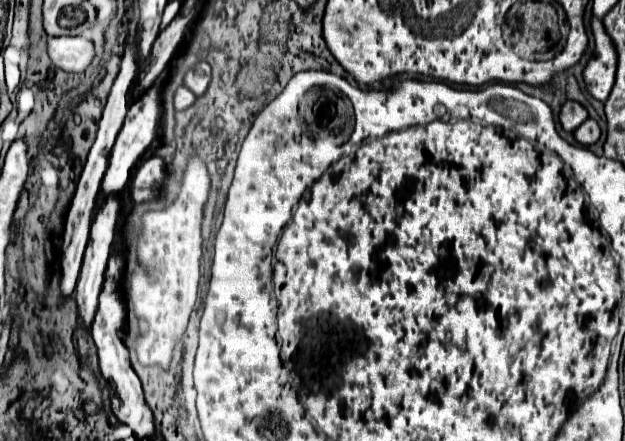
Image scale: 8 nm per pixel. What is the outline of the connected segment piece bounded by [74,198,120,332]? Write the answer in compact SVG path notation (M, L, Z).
M108 198L108 202L104 202L92 222L90 228L90 240L86 246L86 254L84 254L84 262L82 262L82 270L80 270L80 278L78 278L78 286L76 286L76 308L78 308L78 316L82 318L82 324L86 328L86 332L90 332L90 326L94 322L94 314L98 310L98 296L102 290L102 282L104 282L104 272L106 272L106 264L110 258L110 248L116 236L116 224L118 224L118 216L120 216L120 202L118 198Z

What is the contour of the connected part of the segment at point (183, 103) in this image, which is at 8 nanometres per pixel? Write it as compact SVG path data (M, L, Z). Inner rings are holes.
M186 86L176 88L176 92L174 92L174 108L176 110L186 110L194 100L196 100L196 96Z

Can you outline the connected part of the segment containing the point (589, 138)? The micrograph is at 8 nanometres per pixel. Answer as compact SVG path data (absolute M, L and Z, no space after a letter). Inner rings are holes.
M586 118L586 120L576 128L574 138L576 138L576 142L580 142L580 144L584 144L584 146L590 146L590 144L594 144L594 142L600 138L600 126L596 124L596 120Z

